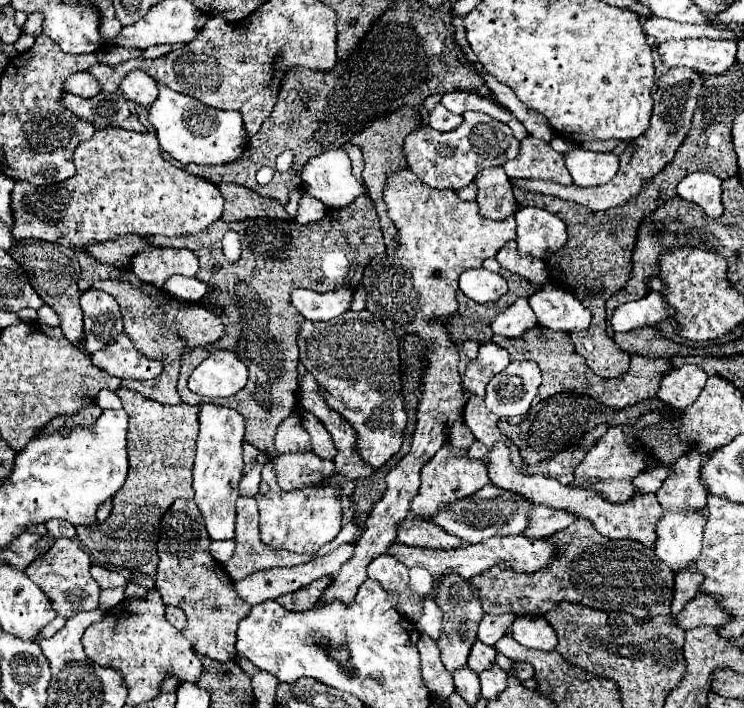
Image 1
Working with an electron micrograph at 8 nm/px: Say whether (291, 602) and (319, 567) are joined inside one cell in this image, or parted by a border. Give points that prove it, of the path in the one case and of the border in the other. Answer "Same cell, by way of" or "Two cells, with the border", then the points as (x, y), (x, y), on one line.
Two cells, with the border (277, 600), (280, 596), (296, 592), (296, 590), (311, 584), (314, 580), (331, 577)

